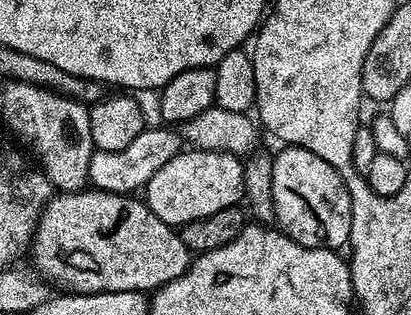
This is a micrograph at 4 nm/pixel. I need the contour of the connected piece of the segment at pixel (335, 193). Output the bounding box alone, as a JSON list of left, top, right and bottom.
[273,146,353,251]

